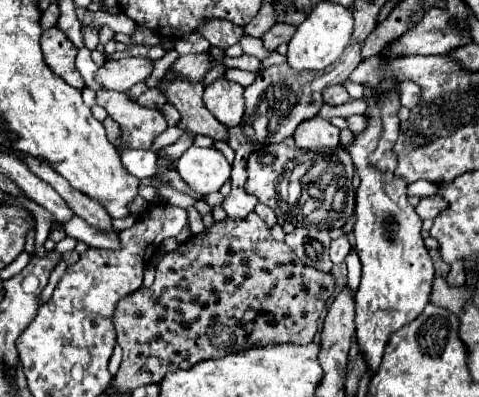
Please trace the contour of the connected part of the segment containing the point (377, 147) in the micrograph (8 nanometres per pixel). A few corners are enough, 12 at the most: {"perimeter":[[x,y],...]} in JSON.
{"perimeter":[[395,83],[365,87],[357,345],[371,375],[435,279],[421,219],[395,179]]}

